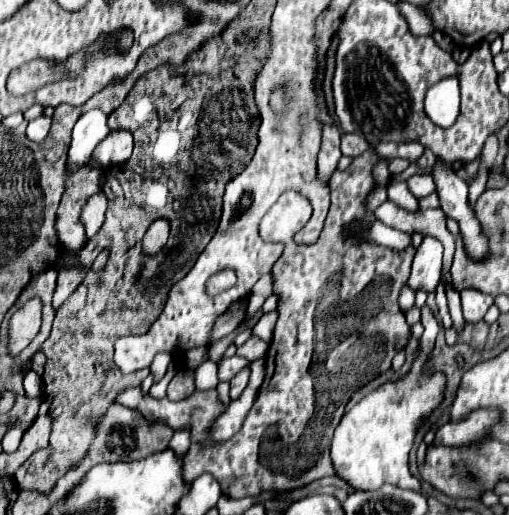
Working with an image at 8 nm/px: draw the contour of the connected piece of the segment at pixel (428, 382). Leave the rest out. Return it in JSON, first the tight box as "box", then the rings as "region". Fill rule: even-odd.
{"box":[331,305,447,493],"region":[[[427,305],[421,311],[421,323],[425,327],[425,333],[419,343],[419,355],[415,357],[409,373],[399,377],[397,381],[387,381],[369,395],[365,395],[355,407],[345,411],[341,423],[335,429],[331,441],[331,459],[335,471],[341,479],[349,481],[357,489],[379,489],[389,483],[401,489],[421,493],[421,481],[409,473],[409,451],[413,447],[417,431],[441,405],[447,389],[445,373],[425,371],[425,365],[431,359],[435,337],[439,333],[439,323]]]}

